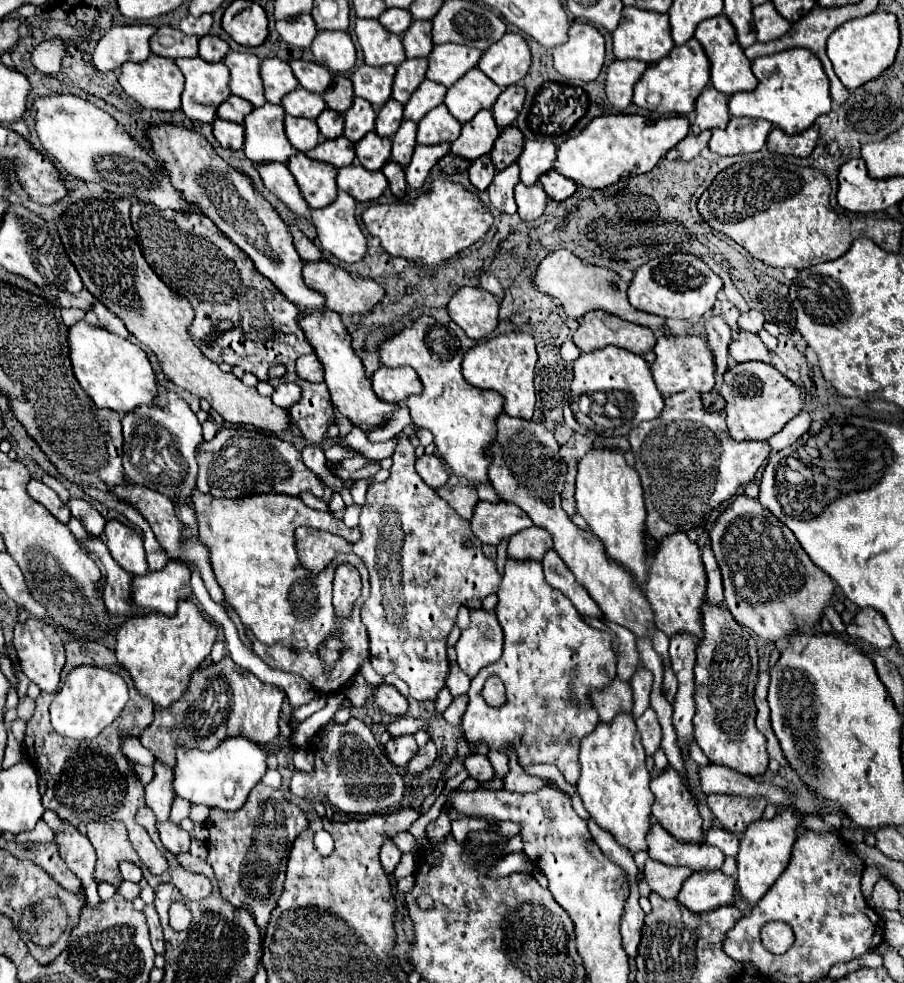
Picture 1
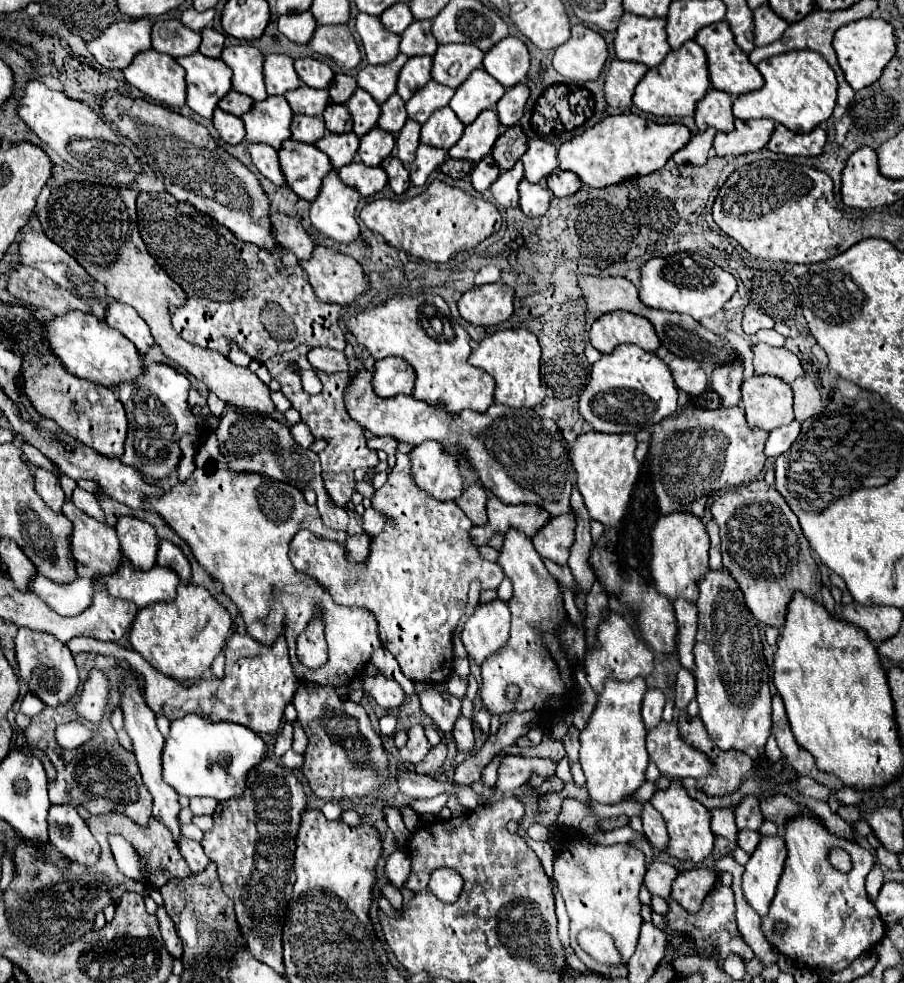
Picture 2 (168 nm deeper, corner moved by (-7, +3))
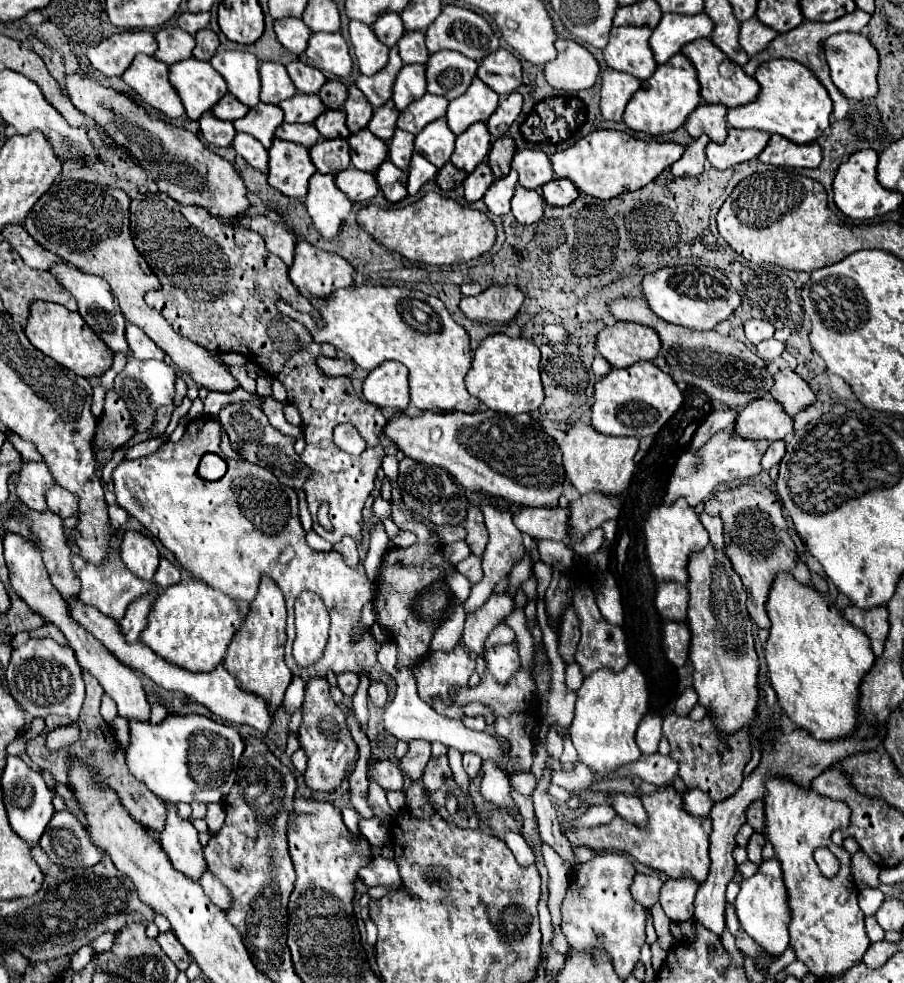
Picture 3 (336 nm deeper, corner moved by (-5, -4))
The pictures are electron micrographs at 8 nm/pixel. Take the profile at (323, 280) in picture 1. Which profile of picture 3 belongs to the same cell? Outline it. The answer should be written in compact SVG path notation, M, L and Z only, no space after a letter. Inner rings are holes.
M302 238L296 240L294 262L288 268L288 276L300 294L326 298L338 288L352 286L352 274L354 268L338 254L318 250Z

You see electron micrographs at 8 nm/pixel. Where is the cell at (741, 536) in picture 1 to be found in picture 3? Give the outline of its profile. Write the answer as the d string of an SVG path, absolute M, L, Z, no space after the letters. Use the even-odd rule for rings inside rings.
M748 480L738 486L724 488L704 502L706 514L718 514L724 520L724 538L726 554L732 560L736 574L740 576L748 592L748 614L760 628L770 628L766 614L768 590L778 572L790 572L798 560L796 546L788 536L788 522L782 516L782 504L778 496L766 488L760 480Z

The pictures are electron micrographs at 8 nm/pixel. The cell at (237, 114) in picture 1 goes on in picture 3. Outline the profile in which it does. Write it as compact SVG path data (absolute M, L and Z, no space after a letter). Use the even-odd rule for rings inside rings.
M226 94L222 100L218 100L218 104L212 108L212 114L216 118L228 120L228 122L234 122L234 120L246 116L246 112L248 112L248 108L242 102L234 100L234 96L230 96L230 94Z

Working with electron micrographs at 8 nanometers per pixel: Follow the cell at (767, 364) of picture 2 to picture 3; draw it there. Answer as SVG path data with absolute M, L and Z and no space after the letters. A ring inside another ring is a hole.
M780 368L780 372L774 376L774 388L772 388L772 398L782 404L788 416L796 416L798 412L806 410L816 402L816 394L810 390L808 382L802 380L796 372L790 368Z

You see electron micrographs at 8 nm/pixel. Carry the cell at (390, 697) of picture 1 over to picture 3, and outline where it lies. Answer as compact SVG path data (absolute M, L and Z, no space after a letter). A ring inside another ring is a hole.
M370 680L368 696L370 696L370 700L374 702L374 706L384 706L384 704L386 704L386 698L388 698L384 682L380 682L380 680Z

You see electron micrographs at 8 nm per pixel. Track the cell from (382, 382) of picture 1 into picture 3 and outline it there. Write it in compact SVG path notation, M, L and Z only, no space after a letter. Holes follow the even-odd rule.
M388 360L382 362L376 370L372 370L364 384L364 398L378 408L406 410L408 400L408 372L402 364Z

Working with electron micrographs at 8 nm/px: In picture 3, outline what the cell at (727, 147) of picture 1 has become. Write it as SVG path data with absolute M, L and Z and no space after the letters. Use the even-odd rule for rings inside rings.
M728 128L728 138L724 144L710 142L706 148L708 162L716 170L732 168L740 162L748 162L756 158L768 144L770 134L762 130L734 130Z

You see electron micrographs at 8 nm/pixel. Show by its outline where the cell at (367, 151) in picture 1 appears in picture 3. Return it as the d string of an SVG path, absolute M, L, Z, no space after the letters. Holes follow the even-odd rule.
M366 128L362 132L350 134L348 144L350 144L350 156L352 156L354 168L370 174L374 174L388 156L386 142L370 134Z

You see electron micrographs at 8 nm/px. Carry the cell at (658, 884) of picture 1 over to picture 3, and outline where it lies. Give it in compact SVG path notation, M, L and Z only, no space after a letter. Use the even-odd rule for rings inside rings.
M636 874L630 892L638 904L642 904L644 908L652 908L658 902L660 888L662 880L656 874Z

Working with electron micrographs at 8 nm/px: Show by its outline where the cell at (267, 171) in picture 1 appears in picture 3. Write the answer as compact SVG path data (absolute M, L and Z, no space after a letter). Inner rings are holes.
M238 132L232 140L232 148L256 170L268 172L268 152L266 148L262 148L262 144L258 140L254 140L250 134Z

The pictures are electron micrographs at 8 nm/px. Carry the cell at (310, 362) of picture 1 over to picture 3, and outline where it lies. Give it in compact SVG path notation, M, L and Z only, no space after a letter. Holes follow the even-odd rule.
M326 356L318 358L318 366L328 376L350 376L356 368L354 362L346 362L346 360L338 360L338 358L326 358Z

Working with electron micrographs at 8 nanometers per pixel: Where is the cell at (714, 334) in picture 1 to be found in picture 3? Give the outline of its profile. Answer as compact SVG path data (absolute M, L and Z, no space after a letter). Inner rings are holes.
M724 408L722 412L710 414L706 418L706 422L696 430L696 434L692 438L692 450L700 450L706 444L706 440L710 440L710 436L714 436L716 432L732 428L736 416L738 416L736 410L730 410L730 408Z

